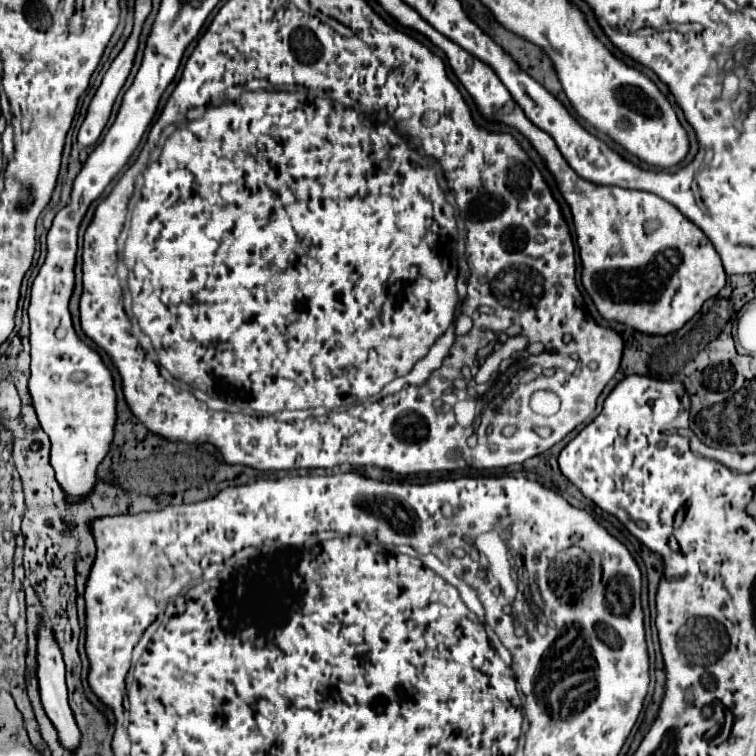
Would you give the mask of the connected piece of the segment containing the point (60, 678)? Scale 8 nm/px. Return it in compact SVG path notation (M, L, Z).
M42 621L40 629L38 629L38 681L40 681L40 693L42 693L42 705L46 715L50 717L52 725L58 731L58 741L62 743L62 747L66 747L66 751L70 751L72 755L76 755L78 745L80 745L80 731L74 719L74 713L68 705L68 691L66 691L66 681L64 681L64 661L62 661L62 653L54 641L52 629L48 623Z

